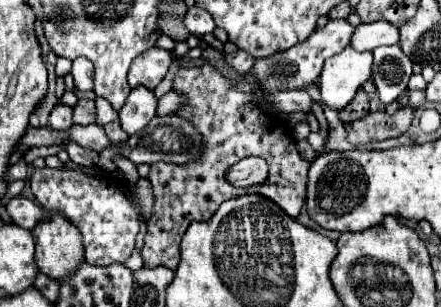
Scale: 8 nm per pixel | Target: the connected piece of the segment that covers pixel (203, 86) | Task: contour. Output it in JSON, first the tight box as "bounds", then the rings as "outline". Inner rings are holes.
{"bounds":[141,65,309,269],"outline":[[[213,65],[203,67],[181,67],[173,77],[173,91],[181,95],[181,107],[175,111],[177,117],[187,119],[201,135],[199,159],[173,165],[173,163],[151,163],[149,183],[153,189],[153,215],[147,223],[147,235],[143,239],[141,257],[147,269],[179,265],[179,245],[183,233],[193,221],[207,221],[223,201],[241,195],[261,195],[277,205],[291,201],[291,209],[283,209],[289,217],[297,217],[305,201],[305,185],[309,161],[301,157],[297,141],[279,117],[263,113],[253,101],[253,85],[223,77]],[[243,157],[263,157],[269,163],[269,177],[263,185],[237,189],[225,181],[225,169],[241,161]]]}

